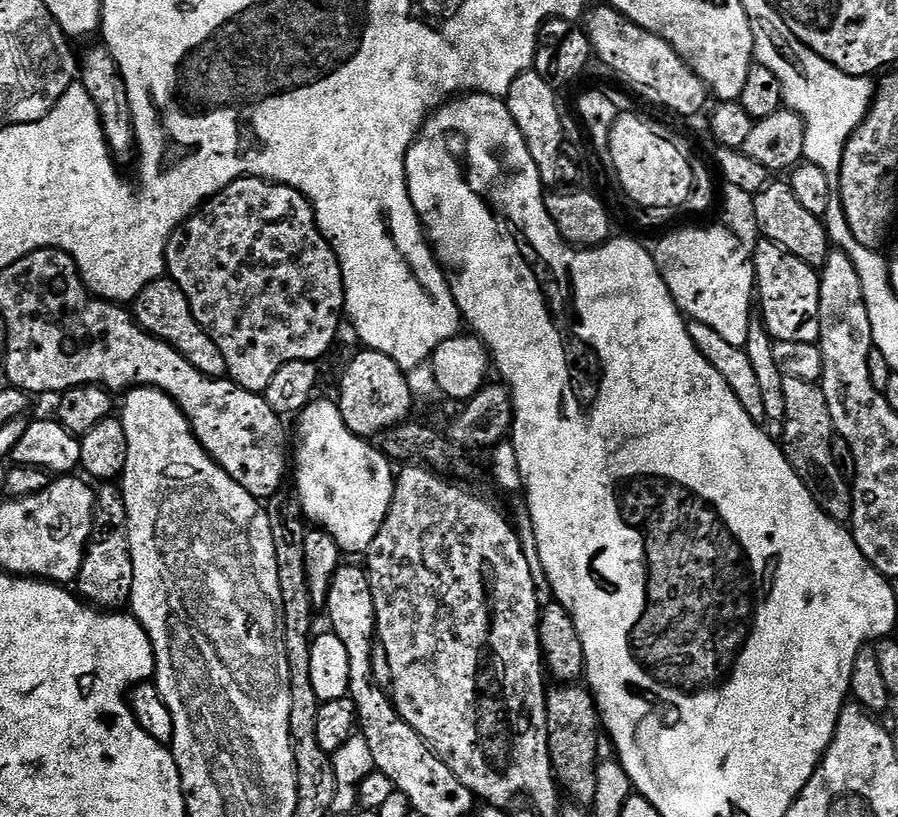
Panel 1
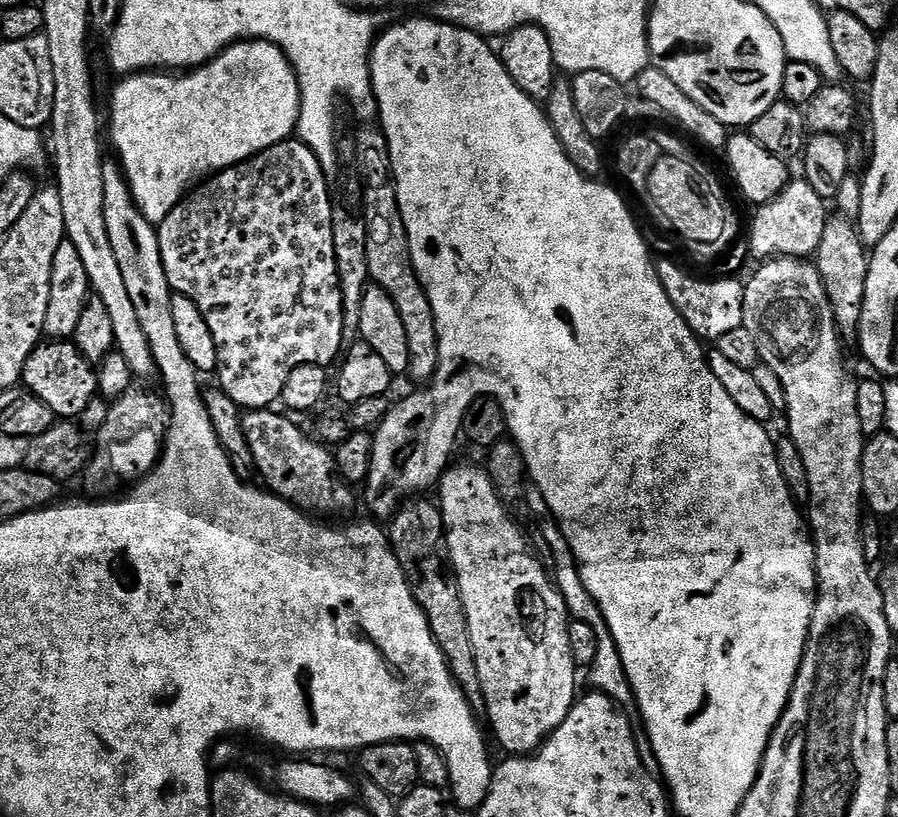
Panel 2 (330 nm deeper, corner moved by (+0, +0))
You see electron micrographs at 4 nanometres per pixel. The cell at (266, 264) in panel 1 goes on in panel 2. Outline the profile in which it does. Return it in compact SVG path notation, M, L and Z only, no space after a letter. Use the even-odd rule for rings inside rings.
M298 138L283 140L278 146L270 146L270 150L262 150L249 160L222 169L215 176L203 181L192 189L174 210L158 226L162 266L166 270L168 287L178 296L190 298L198 310L202 310L202 318L206 318L206 326L210 326L210 334L214 334L214 346L218 346L218 362L215 375L220 376L218 388L233 400L241 410L268 410L272 403L280 400L282 390L286 386L286 378L298 366L307 364L331 365L331 360L341 355L345 347L342 338L342 290L338 282L338 266L334 262L334 233L331 230L334 196L328 193L329 177L322 170L314 150L303 144Z

